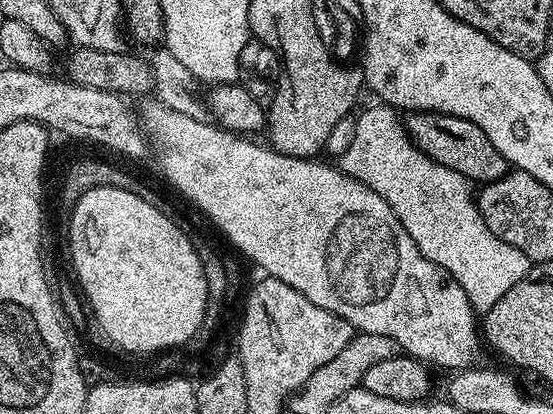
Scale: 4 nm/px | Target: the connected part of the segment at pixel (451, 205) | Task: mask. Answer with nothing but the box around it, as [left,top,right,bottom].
[338,105,533,312]

